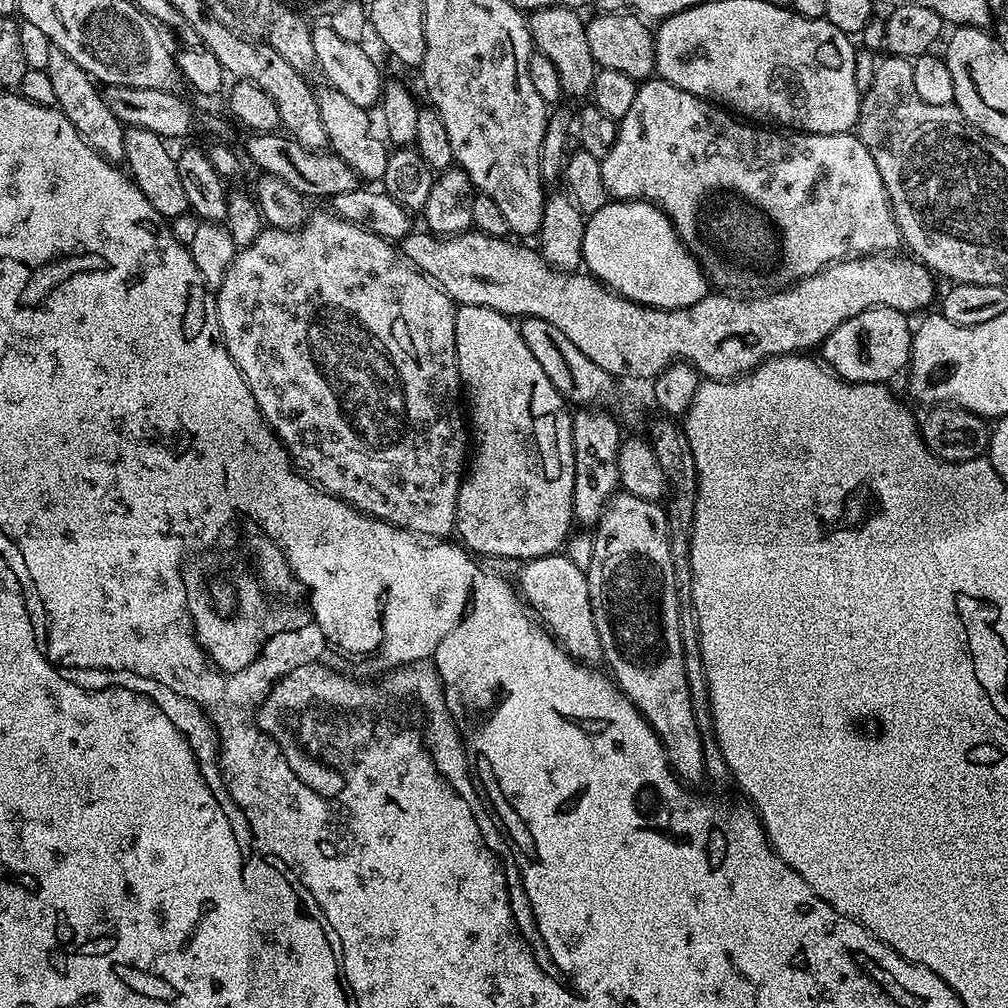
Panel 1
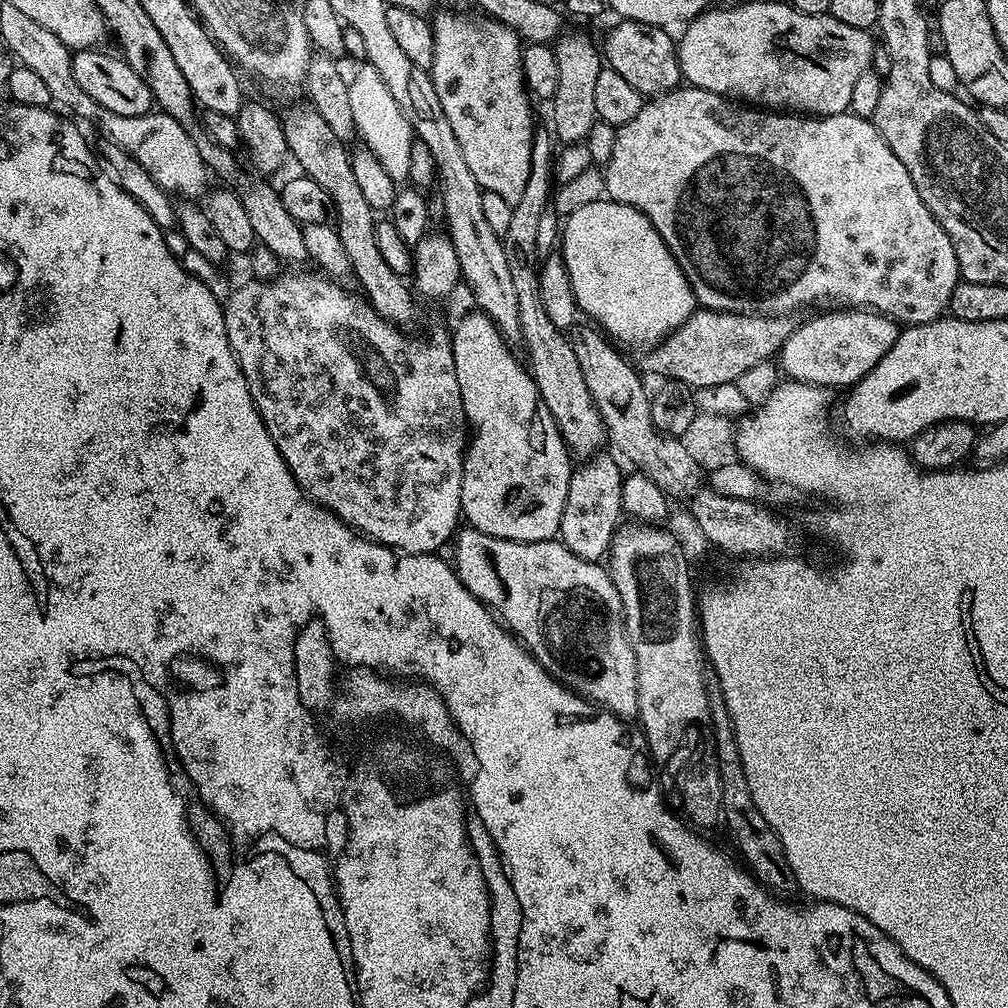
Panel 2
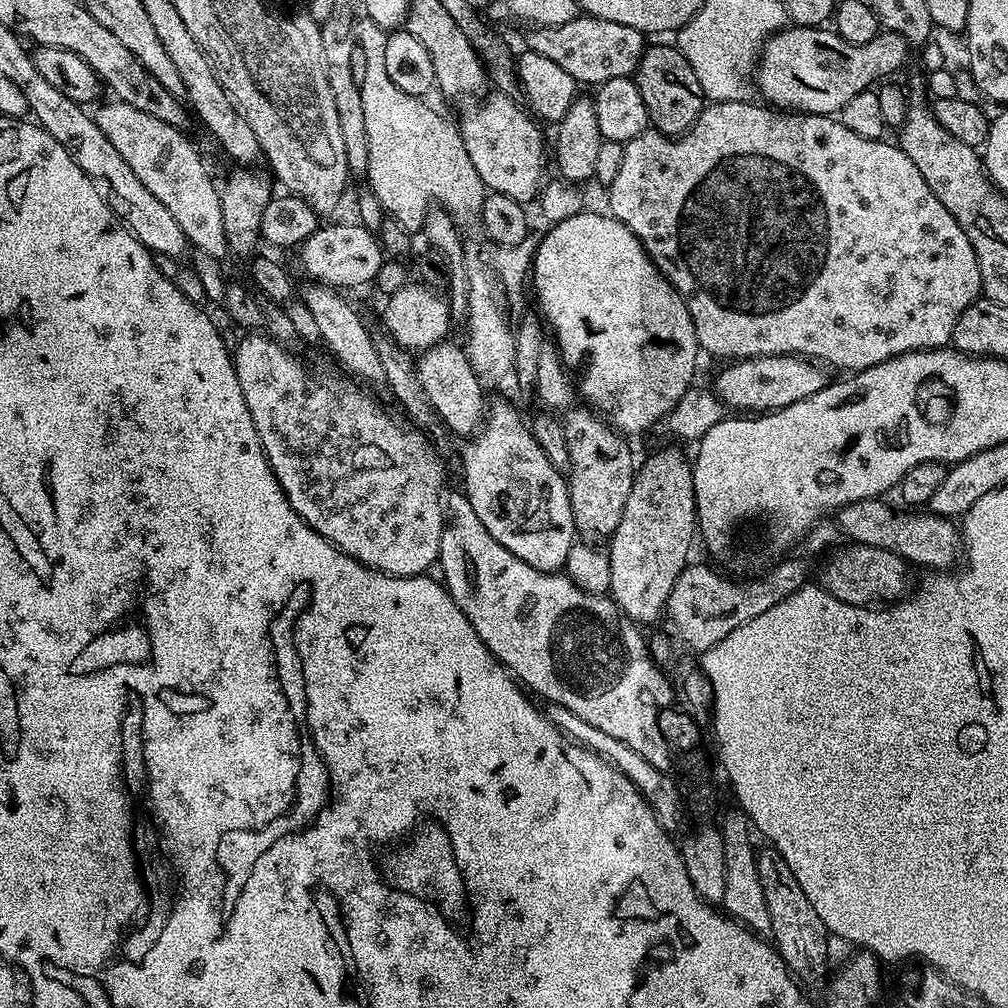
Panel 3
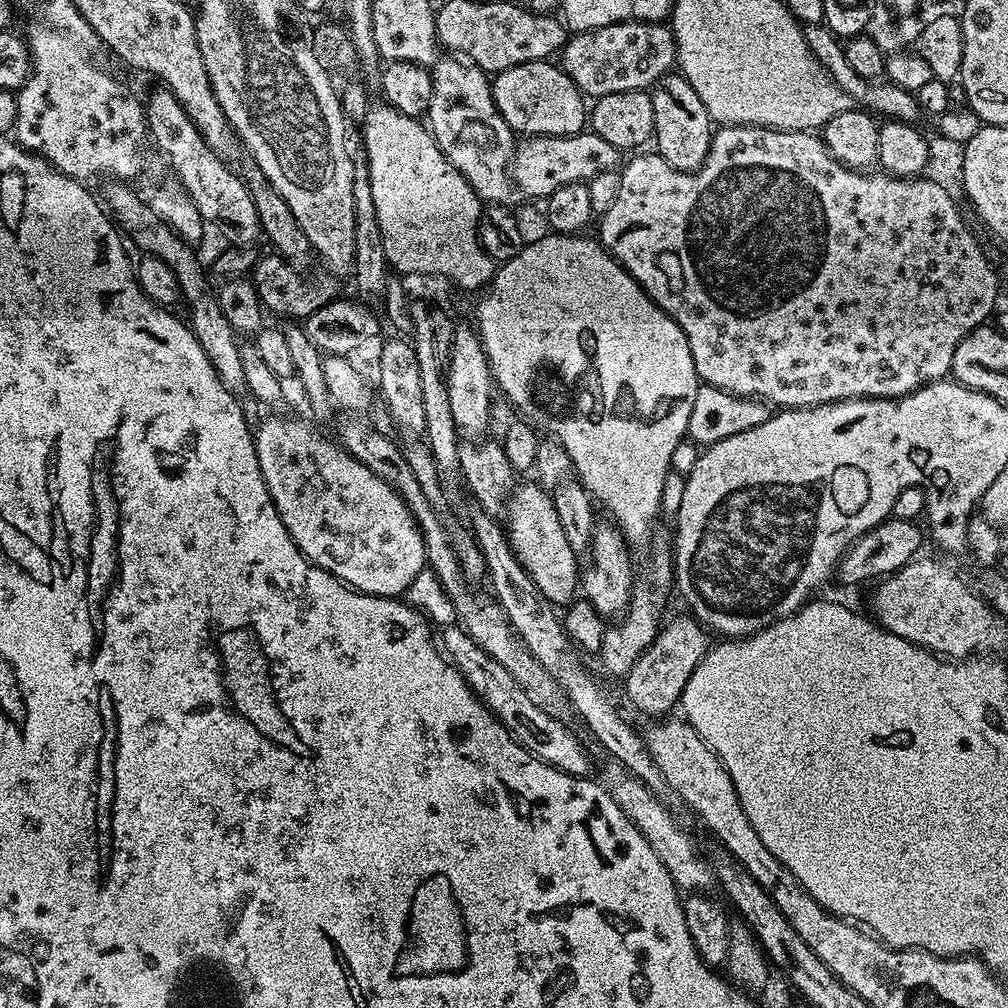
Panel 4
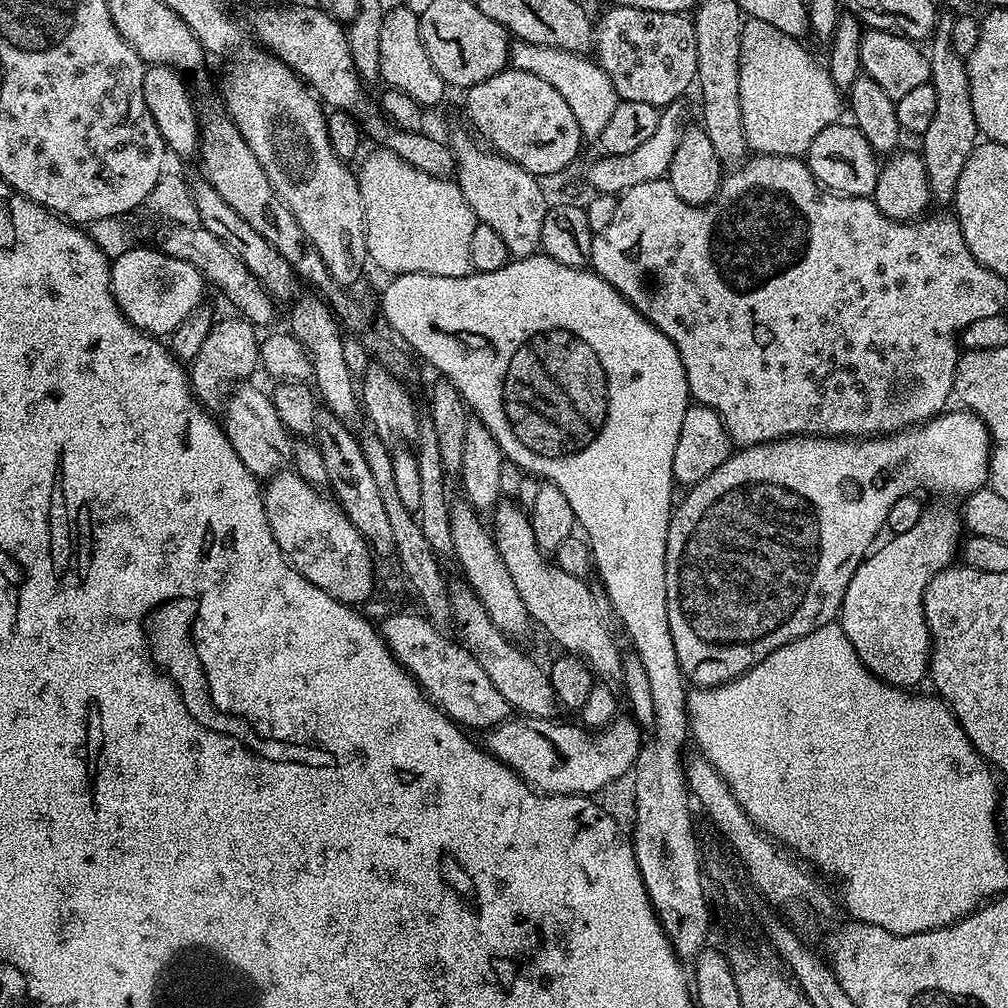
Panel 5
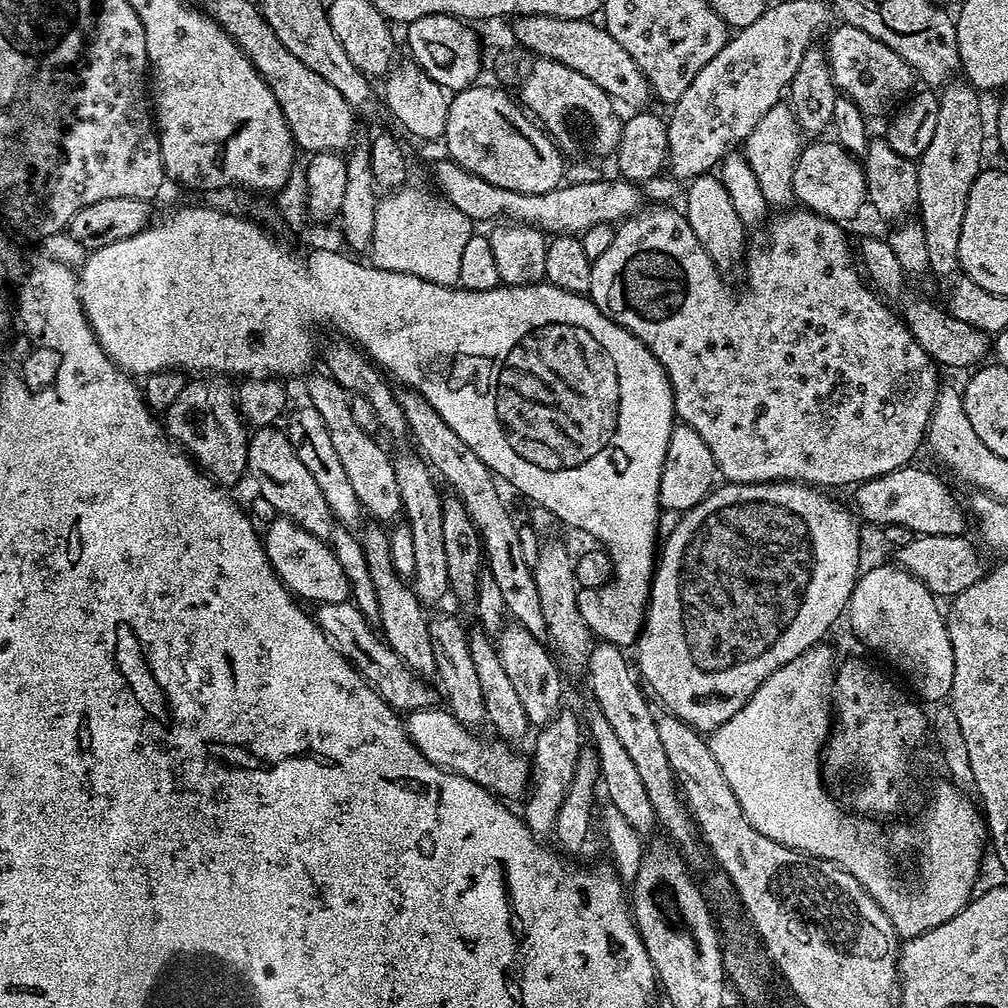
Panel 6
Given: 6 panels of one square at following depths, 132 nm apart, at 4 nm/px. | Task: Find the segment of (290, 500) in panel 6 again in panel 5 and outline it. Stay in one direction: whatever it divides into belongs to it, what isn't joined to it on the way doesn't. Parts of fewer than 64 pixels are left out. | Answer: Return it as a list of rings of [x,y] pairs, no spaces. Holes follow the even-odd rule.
[[[252,382],[235,385],[226,397],[222,415],[222,427],[230,438],[230,446],[234,446],[234,454],[242,458],[242,466],[246,466],[250,474],[271,478],[289,467],[294,440],[282,418],[278,418],[278,410],[274,410],[274,402],[267,391],[255,388]]]

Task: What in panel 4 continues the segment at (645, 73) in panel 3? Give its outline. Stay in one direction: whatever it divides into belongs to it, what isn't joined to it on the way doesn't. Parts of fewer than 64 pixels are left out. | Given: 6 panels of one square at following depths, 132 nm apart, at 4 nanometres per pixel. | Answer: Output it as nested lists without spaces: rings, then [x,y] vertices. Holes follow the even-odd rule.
[[[669,74],[663,76],[650,89],[654,106],[654,145],[655,151],[674,170],[679,172],[696,172],[702,165],[712,145],[714,121],[702,106],[702,98],[690,86],[685,76]]]

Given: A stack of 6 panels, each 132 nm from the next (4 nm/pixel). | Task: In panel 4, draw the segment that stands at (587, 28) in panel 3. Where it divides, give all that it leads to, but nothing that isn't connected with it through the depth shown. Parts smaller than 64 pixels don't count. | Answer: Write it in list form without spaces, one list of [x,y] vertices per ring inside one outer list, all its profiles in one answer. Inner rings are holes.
[[[623,20],[610,26],[569,35],[558,53],[559,67],[580,87],[585,97],[642,92],[651,89],[676,64],[676,43],[664,22]]]

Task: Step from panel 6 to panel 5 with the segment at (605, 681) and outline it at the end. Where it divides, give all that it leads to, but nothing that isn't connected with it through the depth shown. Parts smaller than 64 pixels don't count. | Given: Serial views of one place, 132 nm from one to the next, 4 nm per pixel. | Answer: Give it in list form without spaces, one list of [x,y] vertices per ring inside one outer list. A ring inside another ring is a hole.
[[[498,503],[492,509],[490,519],[497,549],[531,619],[537,625],[540,623],[548,631],[549,638],[564,647],[561,649],[565,653],[581,656],[597,677],[605,676],[603,679],[608,682],[619,681],[622,677],[622,650],[610,634],[609,621],[594,603],[592,588],[584,585],[581,577],[566,574],[566,570],[550,563],[535,541],[529,513],[518,503]]]

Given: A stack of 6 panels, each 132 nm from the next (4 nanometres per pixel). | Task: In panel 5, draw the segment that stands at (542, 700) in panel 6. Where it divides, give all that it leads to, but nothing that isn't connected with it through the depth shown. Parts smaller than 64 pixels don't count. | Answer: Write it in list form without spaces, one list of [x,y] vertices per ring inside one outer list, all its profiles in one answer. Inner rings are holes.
[[[464,500],[453,503],[450,507],[450,532],[452,532],[453,557],[460,564],[465,583],[477,595],[487,614],[499,631],[512,640],[527,634],[532,619],[515,589],[514,580],[510,576],[506,564],[496,546],[495,537],[480,522],[479,513]]]

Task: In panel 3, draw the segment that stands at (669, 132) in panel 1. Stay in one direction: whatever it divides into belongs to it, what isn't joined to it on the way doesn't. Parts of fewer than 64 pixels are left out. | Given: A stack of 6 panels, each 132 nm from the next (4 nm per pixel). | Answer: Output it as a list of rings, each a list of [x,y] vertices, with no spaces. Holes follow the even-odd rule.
[[[731,100],[730,102],[712,102],[705,107],[699,118],[693,122],[692,127],[682,136],[664,136],[662,133],[649,130],[643,132],[638,138],[628,141],[624,145],[624,157],[622,167],[618,169],[618,178],[614,178],[612,184],[607,185],[608,208],[607,211],[617,220],[622,222],[640,240],[640,245],[646,249],[653,265],[663,274],[664,279],[684,297],[684,304],[688,307],[690,318],[696,327],[696,343],[701,349],[704,348],[712,356],[724,360],[720,362],[735,362],[737,360],[755,360],[757,356],[799,356],[811,358],[821,365],[829,364],[832,368],[845,368],[845,373],[862,372],[872,366],[878,366],[895,356],[901,356],[907,352],[926,352],[929,348],[943,348],[952,344],[954,326],[958,326],[958,318],[962,318],[962,310],[966,310],[975,300],[982,296],[982,274],[978,266],[978,258],[974,254],[974,246],[970,246],[970,238],[958,226],[958,222],[938,202],[934,190],[926,186],[926,178],[910,162],[910,158],[895,143],[887,144],[887,139],[871,140],[862,138],[862,134],[854,134],[854,130],[846,130],[846,126],[838,118],[832,116],[809,116],[807,112],[793,112],[791,110],[777,110],[763,103],[752,104],[748,100]]]

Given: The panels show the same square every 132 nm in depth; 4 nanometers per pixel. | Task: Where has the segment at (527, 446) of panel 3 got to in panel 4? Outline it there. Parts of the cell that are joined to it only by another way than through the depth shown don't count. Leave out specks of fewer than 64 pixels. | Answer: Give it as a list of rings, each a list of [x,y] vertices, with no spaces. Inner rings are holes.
[[[517,483],[506,505],[506,535],[509,546],[526,574],[537,584],[538,590],[546,599],[559,602],[563,596],[571,597],[572,591],[578,588],[578,554],[570,550],[570,542],[566,542],[566,533],[562,531],[562,522],[558,522],[555,508],[532,508],[528,512],[528,504],[549,503],[550,496],[540,484]]]

